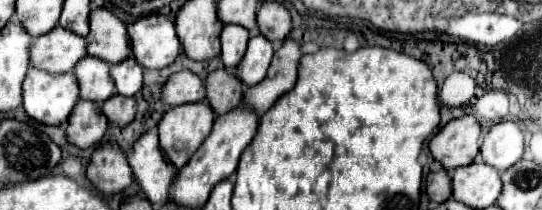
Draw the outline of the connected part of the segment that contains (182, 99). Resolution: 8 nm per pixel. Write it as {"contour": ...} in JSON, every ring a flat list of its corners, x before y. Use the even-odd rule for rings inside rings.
{"contour":[[190,70,176,72,164,84,162,100,168,108,188,104,188,102,202,102,206,100,206,84,198,74]]}

